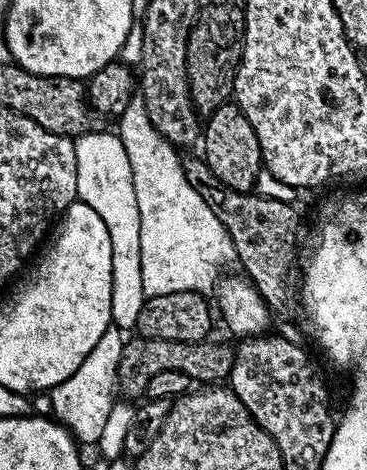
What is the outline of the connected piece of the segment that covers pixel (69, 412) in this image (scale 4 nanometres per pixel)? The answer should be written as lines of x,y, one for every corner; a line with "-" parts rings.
113,326
106,328
104,334
100,334
100,340
89,358
76,370
76,374
70,375
49,391
51,415
58,423
65,425
71,436
81,445
97,445
102,436
111,406
116,401
117,372
124,344
123,329

